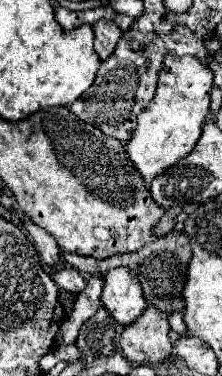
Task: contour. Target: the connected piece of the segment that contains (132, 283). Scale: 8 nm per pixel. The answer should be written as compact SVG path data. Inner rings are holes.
M112 269L112 273L106 275L102 305L122 327L134 323L148 307L138 285L138 277L134 277L130 269Z

